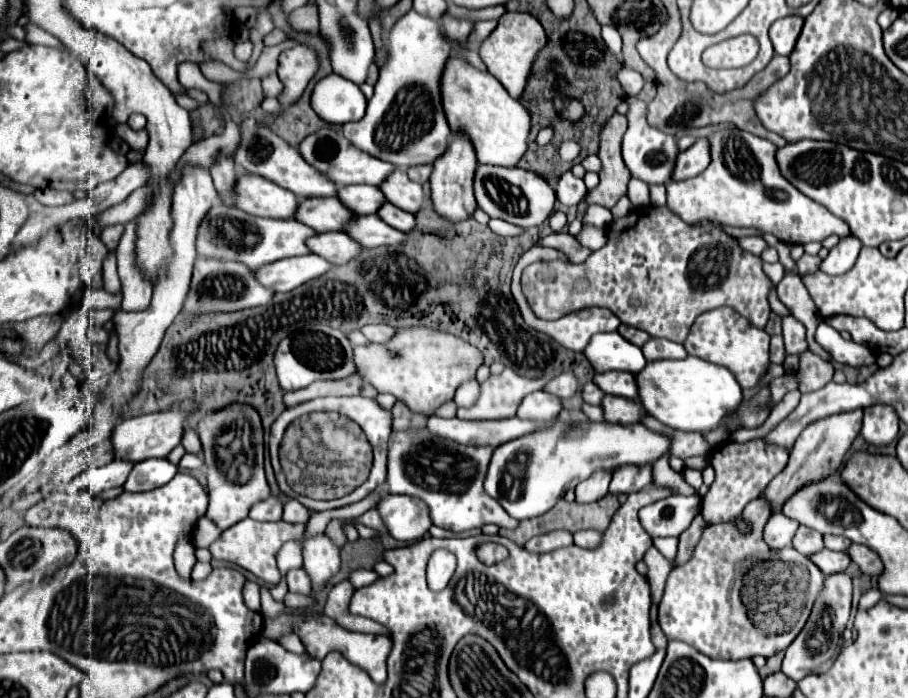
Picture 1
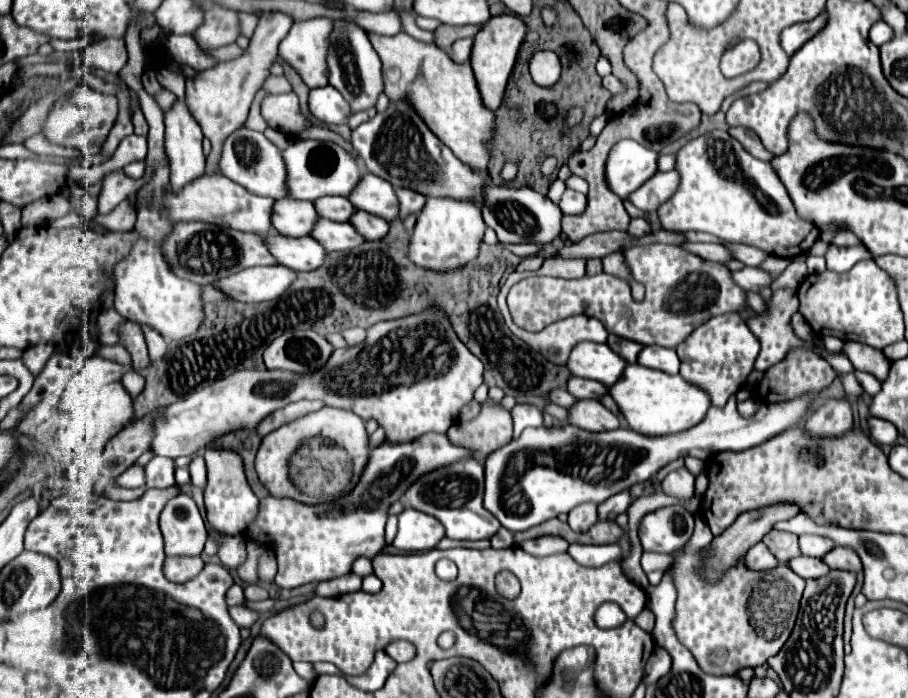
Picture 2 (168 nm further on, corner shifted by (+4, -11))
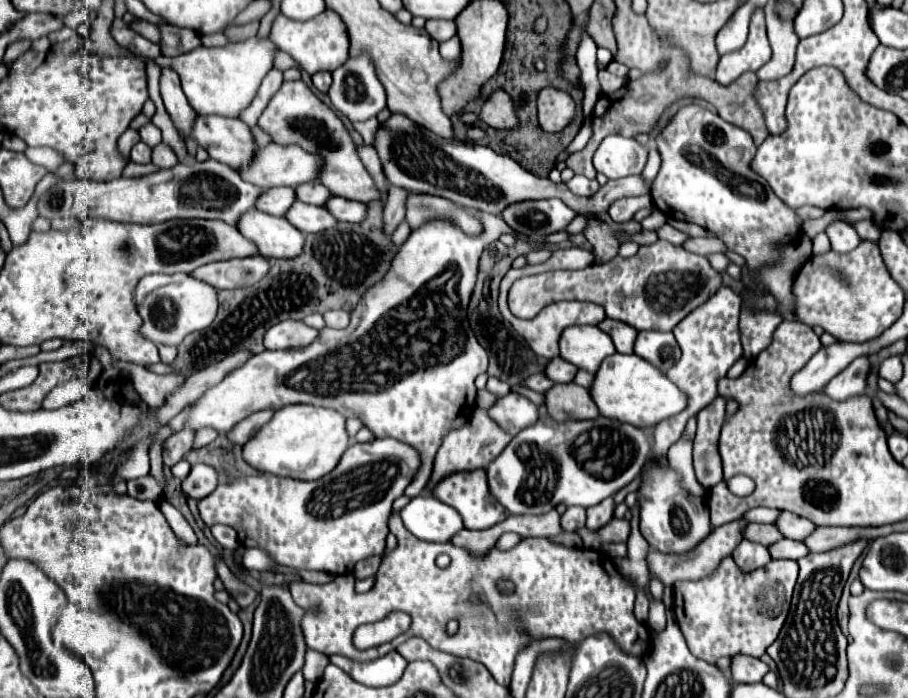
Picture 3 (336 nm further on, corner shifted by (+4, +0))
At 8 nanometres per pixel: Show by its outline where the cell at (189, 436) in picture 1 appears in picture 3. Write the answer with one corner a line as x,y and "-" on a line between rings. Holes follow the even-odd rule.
205,463
193,465
187,479
183,479
183,491
187,493
187,497
203,499
215,487
217,487
217,471
211,465
205,465

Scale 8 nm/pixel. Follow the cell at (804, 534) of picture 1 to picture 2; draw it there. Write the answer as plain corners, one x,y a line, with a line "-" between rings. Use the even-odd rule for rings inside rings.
771,530
767,532
767,536
763,536
763,544
767,544
767,548
771,548
771,554
785,564
787,560
799,556
799,544
797,544
797,536
789,534
789,532
779,532
779,530

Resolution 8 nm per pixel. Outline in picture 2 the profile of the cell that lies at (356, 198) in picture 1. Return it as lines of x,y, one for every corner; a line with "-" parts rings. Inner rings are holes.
323,196
315,200
315,210
321,218
335,220
335,222
349,222
351,214
355,212
353,204
343,196

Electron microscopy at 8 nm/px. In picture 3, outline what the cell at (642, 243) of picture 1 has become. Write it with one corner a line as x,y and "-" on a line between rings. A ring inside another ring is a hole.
659,239
653,245
639,247
629,259
615,257
605,265
589,265
579,271
547,271
521,277
509,289
509,309
515,317
533,319
545,305
557,301
591,301
601,305
609,319
623,321
637,331
671,331
681,319
711,299
721,285
723,275
711,267
707,257

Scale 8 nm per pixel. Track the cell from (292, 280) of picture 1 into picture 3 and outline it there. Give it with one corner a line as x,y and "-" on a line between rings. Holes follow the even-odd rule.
255,255
203,265
203,269
195,269
195,273
191,275
213,285
215,289
243,289
247,285
259,283
269,273
269,269
269,259

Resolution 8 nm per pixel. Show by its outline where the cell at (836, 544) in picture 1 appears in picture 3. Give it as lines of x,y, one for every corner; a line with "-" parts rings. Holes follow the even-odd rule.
789,511
781,513
777,525
779,529
783,529
783,535
787,539
795,539
795,541
805,541
805,537
809,537
815,531
815,525
809,519
789,513

